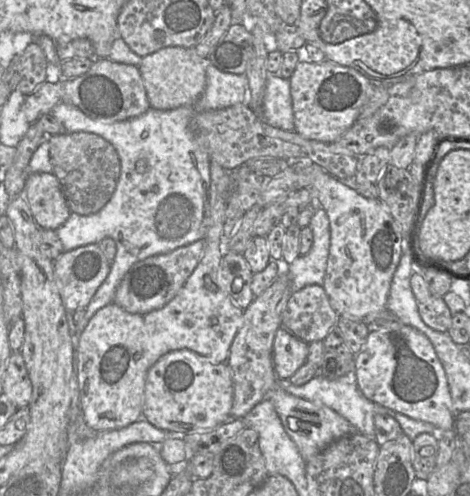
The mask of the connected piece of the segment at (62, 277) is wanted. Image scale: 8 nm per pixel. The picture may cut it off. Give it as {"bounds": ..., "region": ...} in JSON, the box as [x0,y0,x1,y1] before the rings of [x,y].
{"bounds":[54,244,110,311],"region":[[[89,244],[64,251],[54,260],[54,273],[65,309],[69,311],[85,309],[109,271],[110,262],[100,249],[99,244]]]}

